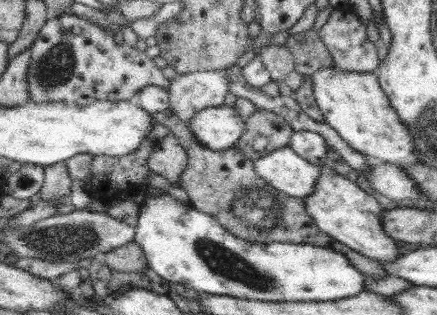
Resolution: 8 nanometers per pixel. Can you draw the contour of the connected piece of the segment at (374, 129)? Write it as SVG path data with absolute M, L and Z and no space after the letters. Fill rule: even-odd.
M322 68L310 77L313 94L325 122L352 149L394 165L418 164L413 132L400 119L374 73L342 72Z

